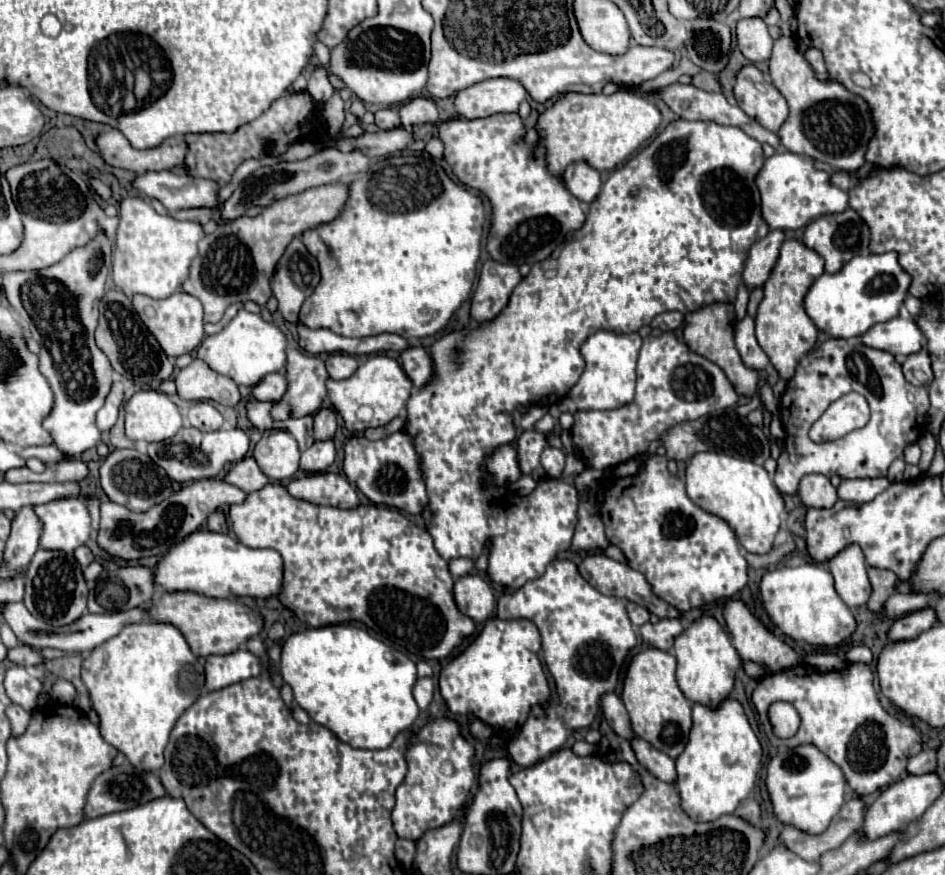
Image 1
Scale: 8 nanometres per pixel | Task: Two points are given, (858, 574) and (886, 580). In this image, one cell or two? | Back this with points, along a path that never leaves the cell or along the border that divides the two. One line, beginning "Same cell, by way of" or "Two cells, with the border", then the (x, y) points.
Two cells, with the border (866, 606), (867, 602), (870, 600), (870, 595), (872, 592), (872, 586), (868, 575), (869, 567)

